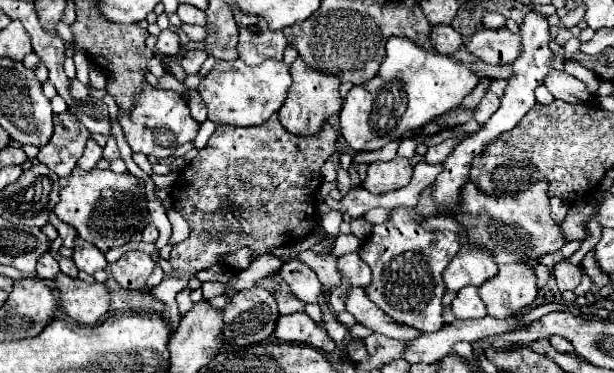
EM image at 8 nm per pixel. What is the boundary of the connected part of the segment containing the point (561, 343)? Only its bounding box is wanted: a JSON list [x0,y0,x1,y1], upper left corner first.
[550,336,574,354]

